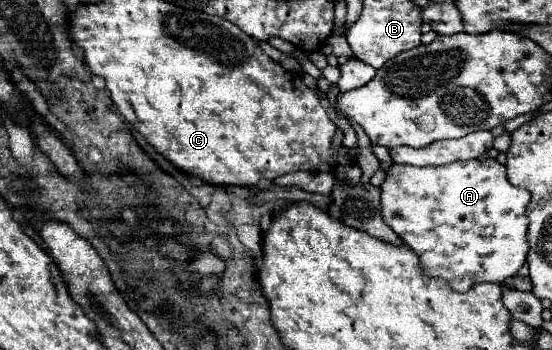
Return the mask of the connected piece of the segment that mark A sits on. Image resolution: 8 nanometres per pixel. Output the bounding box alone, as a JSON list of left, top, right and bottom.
[381,159,529,291]

